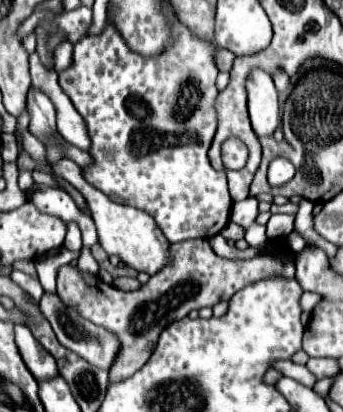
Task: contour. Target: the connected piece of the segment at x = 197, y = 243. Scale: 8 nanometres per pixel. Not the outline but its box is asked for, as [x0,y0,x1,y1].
[57,239,296,383]

